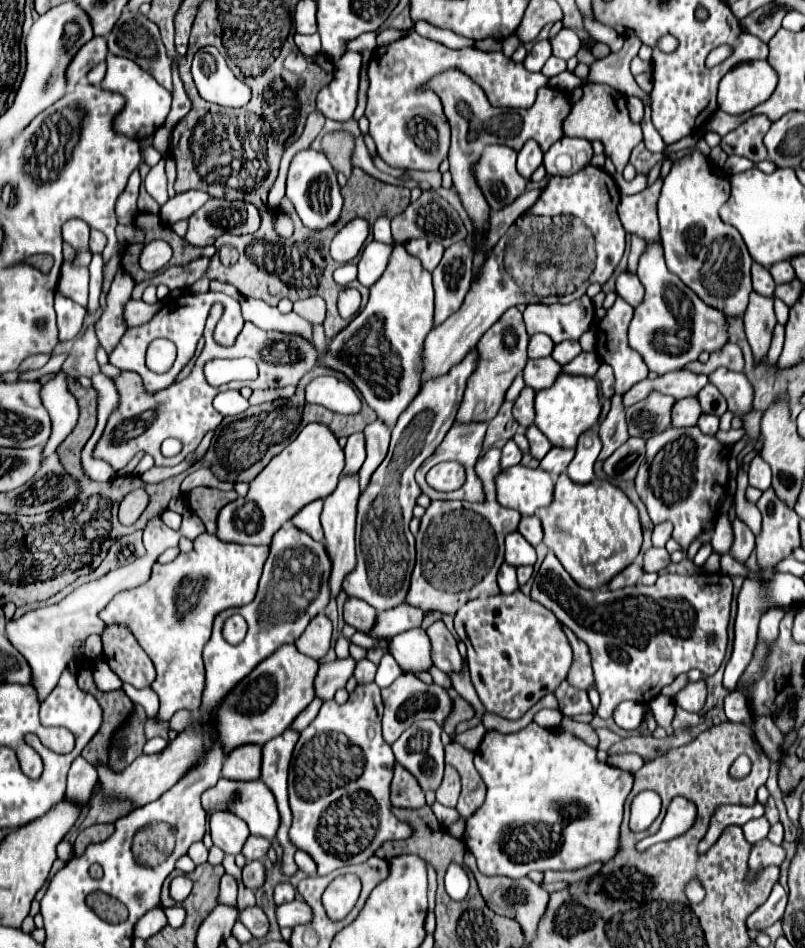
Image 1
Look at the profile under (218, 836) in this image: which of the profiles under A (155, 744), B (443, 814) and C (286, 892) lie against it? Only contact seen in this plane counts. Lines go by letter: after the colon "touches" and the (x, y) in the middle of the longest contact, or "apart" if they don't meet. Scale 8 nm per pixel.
A: apart
B: apart
C: apart

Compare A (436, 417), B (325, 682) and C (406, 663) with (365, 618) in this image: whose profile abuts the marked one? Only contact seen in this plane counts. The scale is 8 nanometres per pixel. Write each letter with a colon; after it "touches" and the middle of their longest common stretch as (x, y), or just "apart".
A: touches (365, 602)
B: apart
C: apart

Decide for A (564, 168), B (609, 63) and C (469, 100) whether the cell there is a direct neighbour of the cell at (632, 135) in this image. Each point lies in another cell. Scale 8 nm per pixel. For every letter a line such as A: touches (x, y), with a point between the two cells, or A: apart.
A: touches (578, 137)
B: touches (609, 86)
C: touches (564, 120)

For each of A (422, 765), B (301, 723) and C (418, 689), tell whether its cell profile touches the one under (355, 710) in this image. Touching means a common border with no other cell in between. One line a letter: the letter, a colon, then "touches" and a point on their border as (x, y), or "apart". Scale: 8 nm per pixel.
A: touches (392, 753)
B: touches (313, 719)
C: touches (381, 719)

